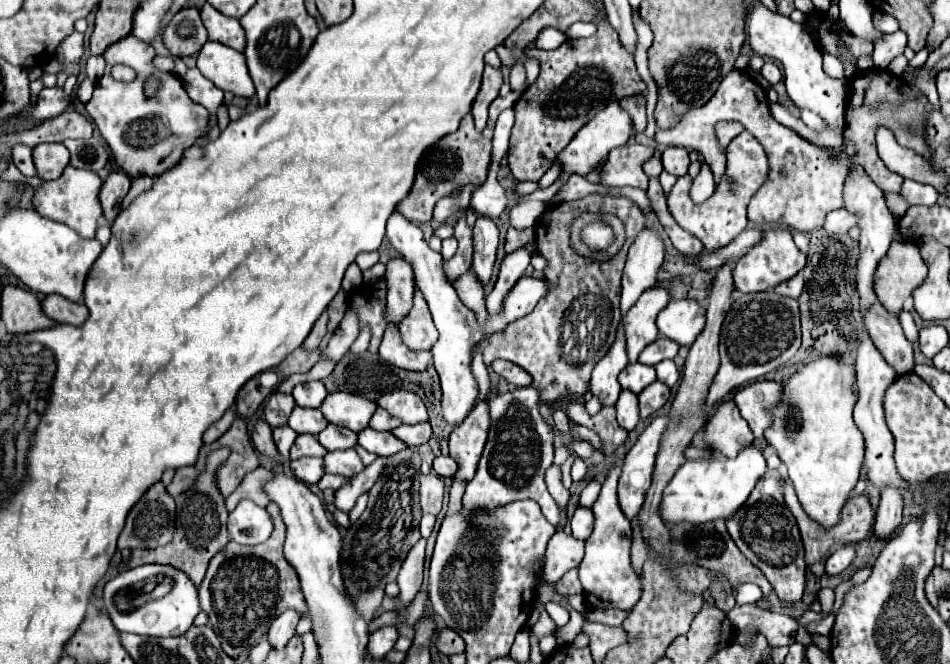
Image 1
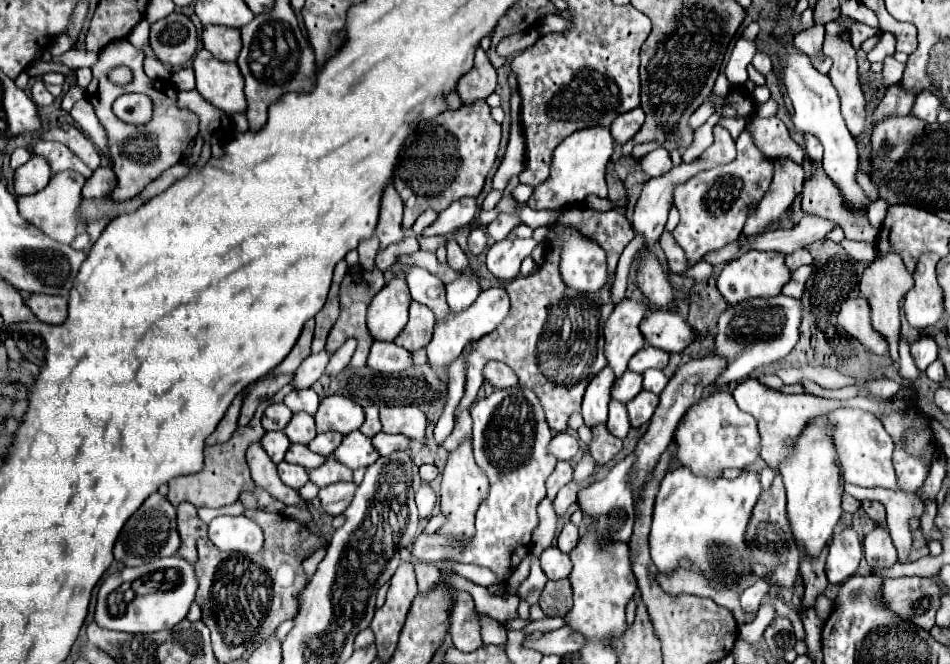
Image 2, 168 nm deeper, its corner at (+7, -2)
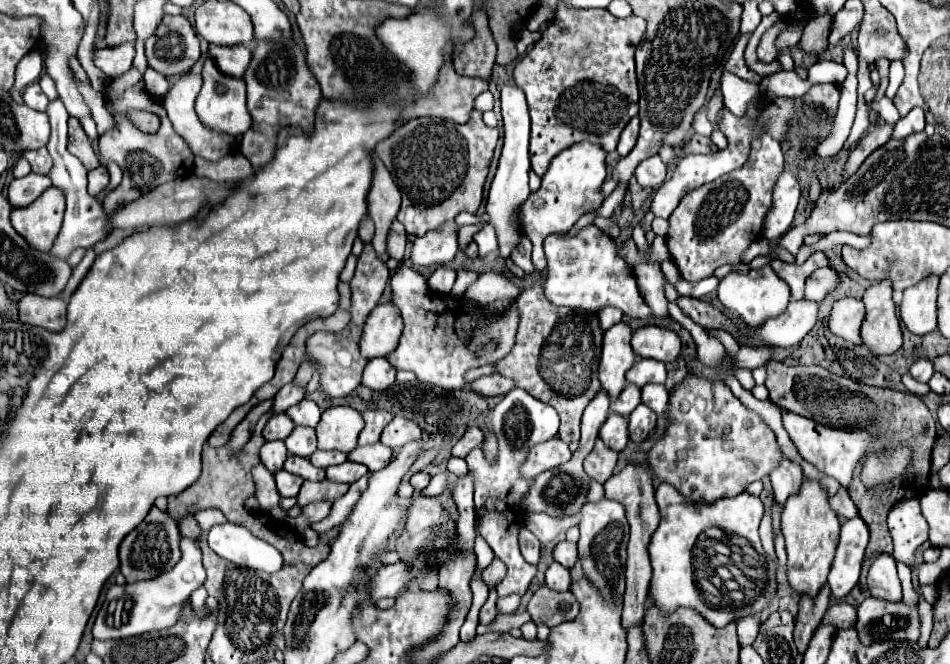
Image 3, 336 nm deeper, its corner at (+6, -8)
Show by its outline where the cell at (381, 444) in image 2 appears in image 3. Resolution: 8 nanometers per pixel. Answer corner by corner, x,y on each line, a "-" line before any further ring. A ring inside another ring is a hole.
374,443
374,445
366,445
366,447
356,447
348,455
348,461
366,465
370,473
384,469
390,463
390,459
392,459
392,449
388,449
382,443

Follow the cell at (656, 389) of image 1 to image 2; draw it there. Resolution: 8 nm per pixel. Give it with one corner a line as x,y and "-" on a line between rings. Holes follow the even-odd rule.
641,391
637,397
633,397
627,403
631,427
641,427
643,423
647,423
651,419
651,415
655,413
657,405
659,405
659,397
649,391

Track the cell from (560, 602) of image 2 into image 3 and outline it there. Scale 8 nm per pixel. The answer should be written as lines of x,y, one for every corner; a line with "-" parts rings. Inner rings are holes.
542,585
528,603
528,613
536,625
554,627
564,621
572,621
580,611
576,597
570,591
554,591

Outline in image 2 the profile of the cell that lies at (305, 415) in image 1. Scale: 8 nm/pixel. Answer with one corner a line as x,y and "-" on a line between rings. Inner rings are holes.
295,413
291,417
291,423
285,427
285,435
289,437
291,443
303,443
303,445
307,445
317,435
313,417
305,415
305,413

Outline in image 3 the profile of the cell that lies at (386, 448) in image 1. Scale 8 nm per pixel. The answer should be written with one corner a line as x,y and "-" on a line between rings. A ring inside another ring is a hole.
346,461
342,465
334,465
334,467
328,467
326,469
326,479
328,481
334,481
334,483
354,483
358,481
362,475
366,475
368,469
360,463
352,463
352,461

